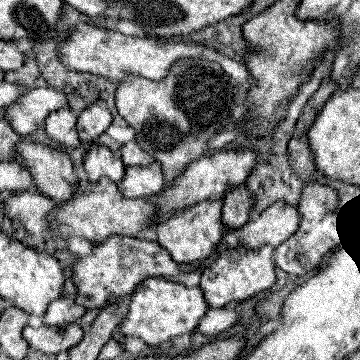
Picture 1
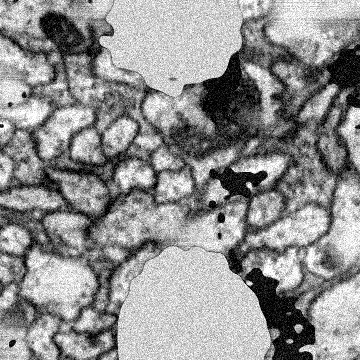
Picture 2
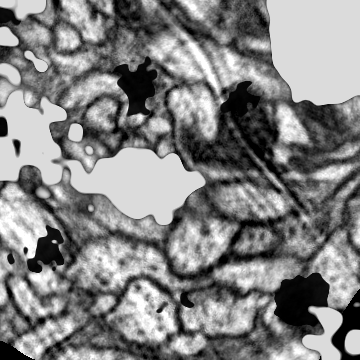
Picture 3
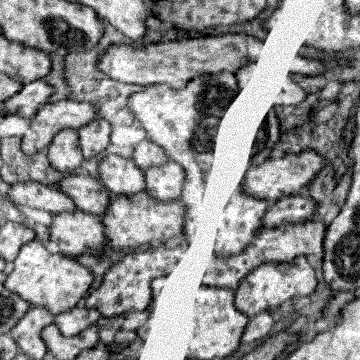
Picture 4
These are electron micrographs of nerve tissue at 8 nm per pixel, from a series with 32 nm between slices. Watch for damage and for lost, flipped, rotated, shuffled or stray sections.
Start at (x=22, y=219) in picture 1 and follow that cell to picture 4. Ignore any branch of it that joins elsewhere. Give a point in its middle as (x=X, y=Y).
(x=79, y=233)

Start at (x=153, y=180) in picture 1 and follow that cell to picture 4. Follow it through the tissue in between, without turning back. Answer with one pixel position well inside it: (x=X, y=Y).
(x=165, y=183)

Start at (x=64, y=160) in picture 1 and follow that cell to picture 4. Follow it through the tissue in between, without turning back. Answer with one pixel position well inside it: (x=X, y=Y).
(x=92, y=196)

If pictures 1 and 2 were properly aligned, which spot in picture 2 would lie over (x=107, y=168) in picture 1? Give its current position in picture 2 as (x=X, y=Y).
(x=136, y=176)

